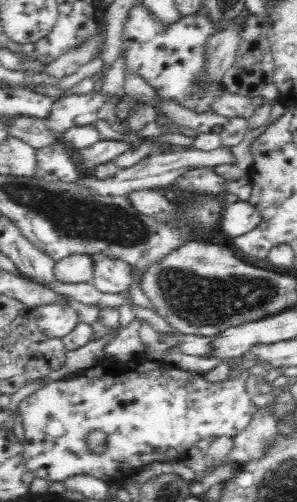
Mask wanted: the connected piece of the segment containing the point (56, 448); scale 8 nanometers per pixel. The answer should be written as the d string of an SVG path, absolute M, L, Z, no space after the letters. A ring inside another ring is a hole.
M132 359L129 362L118 363L115 369L105 369L103 367L93 367L93 369L87 368L83 375L79 373L74 376L66 377L64 379L55 380L45 384L41 389L38 389L36 392L30 394L26 398L23 398L18 403L18 413L20 413L20 419L22 419L22 426L25 432L25 440L23 447L23 457L25 458L25 464L28 471L35 474L35 478L45 479L47 482L51 483L53 481L63 481L65 478L73 475L89 475L90 477L95 477L101 479L104 482L114 483L114 480L117 482L117 467L115 463L123 457L123 455L143 455L149 451L149 445L151 447L167 447L167 449L175 449L177 453L183 451L183 449L189 449L193 444L197 443L200 439L205 439L206 437L221 437L227 436L234 438L236 435L239 435L251 421L253 414L265 407L257 407L253 402L251 402L251 397L247 393L245 388L245 381L247 381L248 373L243 373L239 375L237 379L225 379L219 382L209 382L205 380L204 375L197 374L192 371L181 370L181 368L168 368L165 369L163 362L160 361L151 361L148 362L134 362ZM93 431L101 431L105 435L105 453L103 455L97 455L93 453L87 437L91 437L89 433ZM105 467L111 469L115 467L113 475L105 475Z

